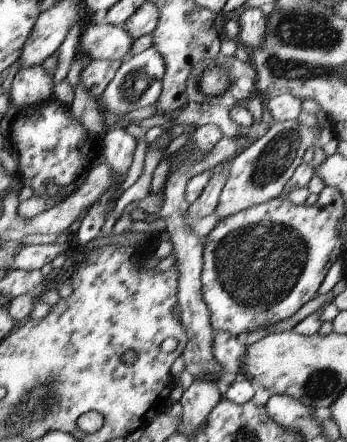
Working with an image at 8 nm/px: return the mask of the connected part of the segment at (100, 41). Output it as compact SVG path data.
M105 23L89 25L79 39L79 53L85 61L125 61L133 47L133 37L129 37L123 27L113 27Z

